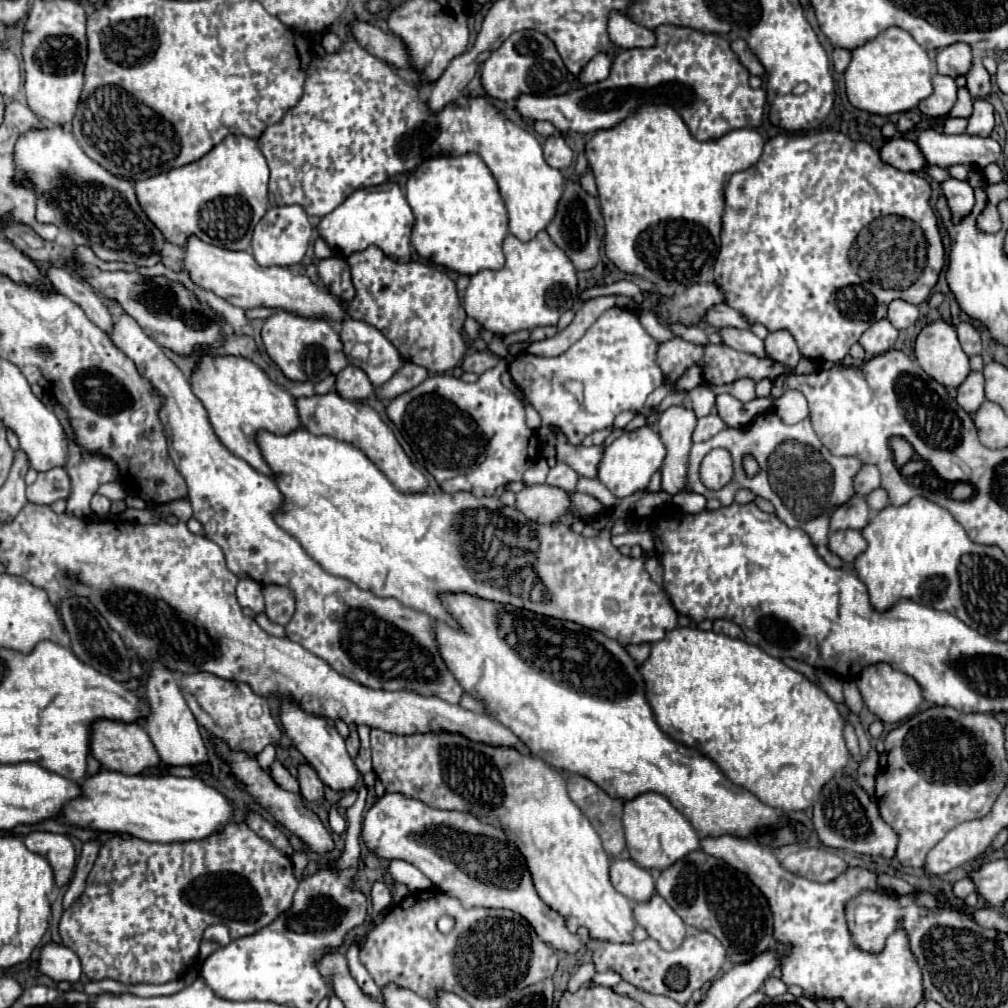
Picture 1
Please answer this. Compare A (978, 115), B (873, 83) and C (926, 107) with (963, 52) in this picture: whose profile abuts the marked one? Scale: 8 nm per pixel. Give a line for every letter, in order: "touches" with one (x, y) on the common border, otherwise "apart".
A: apart
B: touches (934, 64)
C: touches (945, 75)

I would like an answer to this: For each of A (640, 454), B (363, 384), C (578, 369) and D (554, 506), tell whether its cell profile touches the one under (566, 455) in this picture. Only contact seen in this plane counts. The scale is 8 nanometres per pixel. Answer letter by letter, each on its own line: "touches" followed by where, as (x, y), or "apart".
A: touches (598, 461)
B: apart
C: touches (572, 443)
D: apart

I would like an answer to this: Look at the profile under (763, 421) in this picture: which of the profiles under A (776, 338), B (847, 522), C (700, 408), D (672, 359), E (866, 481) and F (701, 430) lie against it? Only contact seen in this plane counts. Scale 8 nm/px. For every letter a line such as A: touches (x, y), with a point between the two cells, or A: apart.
A: apart
B: touches (836, 509)
C: apart
D: apart
E: touches (854, 476)
F: touches (711, 436)

